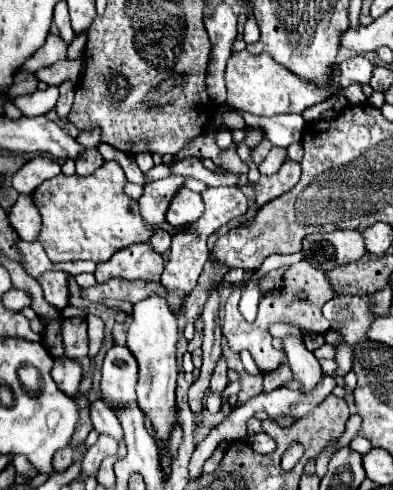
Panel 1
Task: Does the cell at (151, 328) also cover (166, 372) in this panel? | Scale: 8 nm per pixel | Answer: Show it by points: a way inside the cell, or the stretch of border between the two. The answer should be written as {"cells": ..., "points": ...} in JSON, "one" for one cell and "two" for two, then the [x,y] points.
{"cells":"one","points":[[158,368]]}

